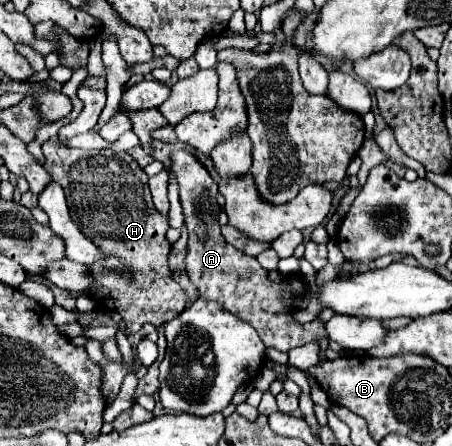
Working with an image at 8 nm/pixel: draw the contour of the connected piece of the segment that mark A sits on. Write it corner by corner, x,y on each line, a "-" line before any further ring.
187,150
171,154
171,166
179,178
181,206
185,214
185,226
189,232
189,244
185,256
187,276
193,284
197,284
199,296
207,300
221,300
231,314
235,314
237,318
248,322
256,329
266,347
277,348
281,352
289,352
291,348
327,338
325,322
321,322
319,318
305,324
299,324
295,320
293,316
295,298
291,296
289,300
285,300
287,298
285,288
289,288
287,280
281,282
281,302
279,302
279,284
267,278
267,270
261,268
257,258
247,256
225,242
221,226
217,222
221,212
217,204
219,186
211,178
209,170

